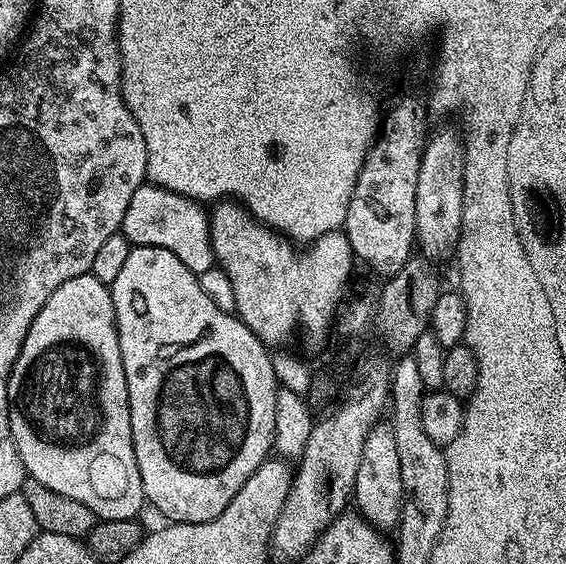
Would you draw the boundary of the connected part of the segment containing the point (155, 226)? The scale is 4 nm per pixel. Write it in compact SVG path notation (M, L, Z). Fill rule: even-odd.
M144 184L132 192L132 201L128 204L128 212L124 212L120 232L130 241L131 247L168 248L193 274L205 276L210 269L215 269L216 259L207 211L195 199L165 190L163 186Z

